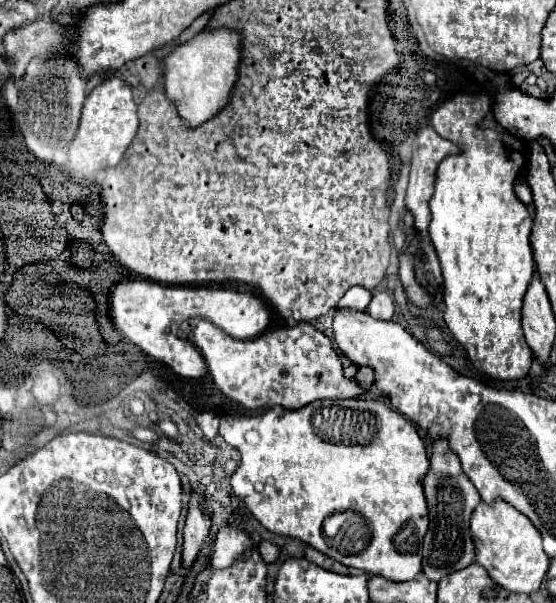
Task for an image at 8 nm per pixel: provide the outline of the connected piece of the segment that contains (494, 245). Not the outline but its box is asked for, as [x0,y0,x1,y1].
[430,92,534,380]

